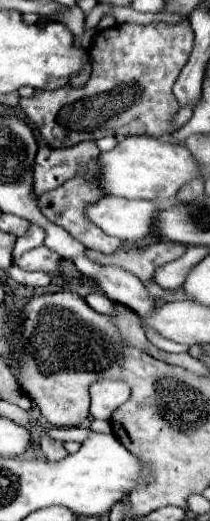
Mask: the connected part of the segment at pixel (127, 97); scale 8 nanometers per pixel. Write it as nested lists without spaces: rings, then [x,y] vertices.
[[[188,20],[178,24],[124,22],[98,30],[92,46],[92,74],[86,86],[62,86],[58,90],[34,90],[32,98],[20,98],[20,110],[36,126],[50,148],[66,148],[104,136],[164,136],[172,132],[170,120],[178,112],[172,86],[188,62],[194,34]]]

